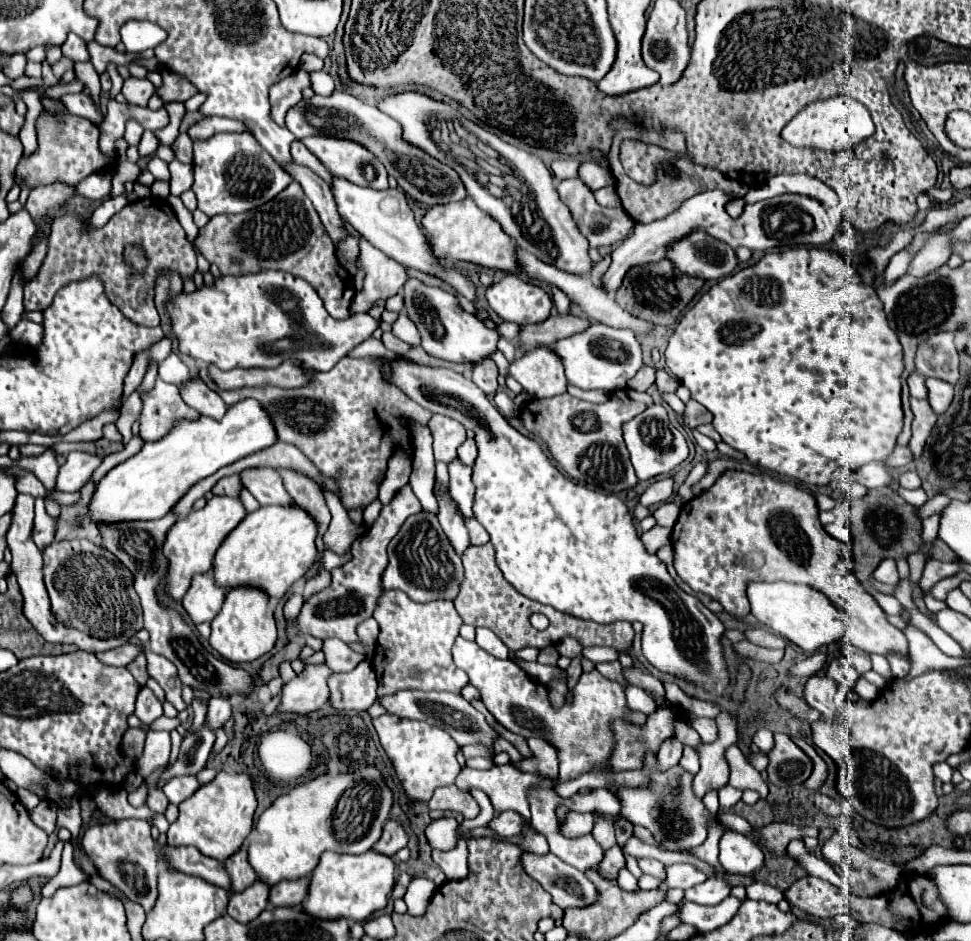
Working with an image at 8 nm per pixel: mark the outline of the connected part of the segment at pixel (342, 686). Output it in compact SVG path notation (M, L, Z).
M367 660L347 674L331 674L327 686L329 704L337 712L367 710L377 698L375 670Z

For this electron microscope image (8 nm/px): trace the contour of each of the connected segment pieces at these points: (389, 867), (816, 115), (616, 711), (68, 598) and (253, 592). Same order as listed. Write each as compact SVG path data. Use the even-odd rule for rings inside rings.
M373 850L359 856L323 852L319 864L311 872L311 884L299 908L313 918L323 918L323 920L345 918L349 922L363 922L375 910L385 908L393 882L395 882L393 858L387 858Z
M843 94L831 96L827 100L817 100L807 104L785 128L783 128L783 140L791 140L793 146L805 146L805 148L817 148L825 152L839 152L857 146L865 138L869 138L875 132L873 120L867 112L867 108Z
M457 638L453 646L453 660L467 672L469 682L479 690L483 704L499 724L525 738L543 736L559 748L561 780L575 778L577 774L587 772L591 766L609 770L607 758L613 750L613 734L609 730L611 718L623 718L635 724L645 722L645 714L625 710L625 686L605 678L597 670L581 674L573 690L573 704L565 704L561 710L553 710L547 702L547 690L543 684L525 676L521 668L511 664L511 660L491 656L489 652L479 648L477 642Z
M59 540L43 550L43 562L51 610L61 622L93 638L129 638L143 628L143 612L133 588L135 578L107 548L89 540Z
M247 586L247 588L233 588L227 592L221 612L211 622L211 648L221 654L221 658L243 664L253 662L267 654L277 640L275 620L273 620L273 608L269 606L267 594L261 594L259 588Z

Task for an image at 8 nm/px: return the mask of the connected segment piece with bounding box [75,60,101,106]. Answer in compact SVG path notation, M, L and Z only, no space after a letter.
M87 60L87 62L77 62L77 64L75 64L75 74L77 74L77 78L89 88L93 102L99 106L101 86L99 86L99 74L97 74L97 70L93 68L93 64L91 64L89 60Z

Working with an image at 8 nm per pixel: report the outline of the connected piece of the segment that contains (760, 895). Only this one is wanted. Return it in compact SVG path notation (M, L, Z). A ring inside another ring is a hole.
M755 880L751 886L747 886L747 898L751 900L765 900L769 904L777 904L779 900L783 900L783 892L765 884L765 882L759 882Z

